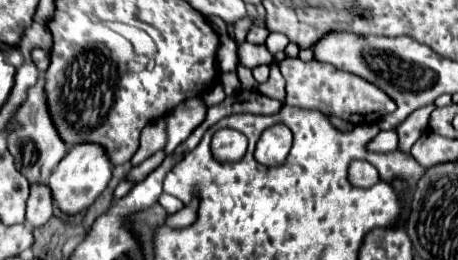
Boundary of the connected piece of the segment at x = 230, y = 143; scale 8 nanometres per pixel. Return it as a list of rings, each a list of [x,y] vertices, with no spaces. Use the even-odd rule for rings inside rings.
[[[235,130],[217,131],[211,142],[211,151],[219,161],[239,161],[247,147],[246,136]]]

